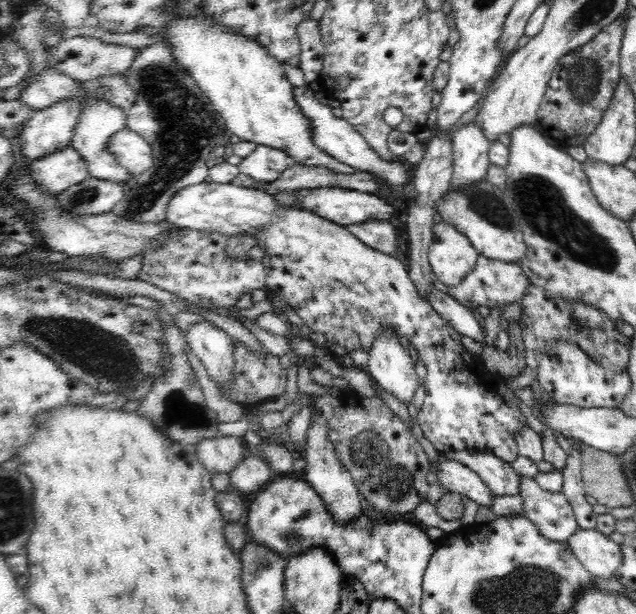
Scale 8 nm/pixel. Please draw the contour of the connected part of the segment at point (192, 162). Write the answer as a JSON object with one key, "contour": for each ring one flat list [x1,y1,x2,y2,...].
{"contour":[[154,43,144,49,138,49,138,57,132,67,126,71,125,81,136,91,138,99,128,111,128,128,139,133,150,144,154,154,154,165,129,184,124,199,117,203,111,212,132,224,152,224,160,226,165,222,165,205,169,197,182,186,202,183,209,175,206,160,212,148,217,145,227,145,229,133,225,119,218,110,212,107,200,89,194,84,192,77,177,67,172,54,165,43]]}

